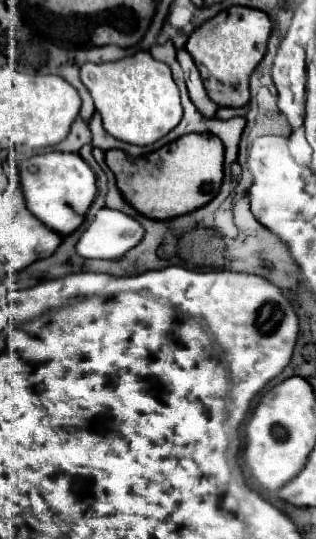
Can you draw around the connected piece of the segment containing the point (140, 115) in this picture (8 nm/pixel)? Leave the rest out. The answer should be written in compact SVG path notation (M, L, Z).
M138 51L114 63L86 63L80 69L80 79L90 91L96 111L102 115L106 133L130 145L152 145L182 119L180 93L170 69L154 61L148 51Z

